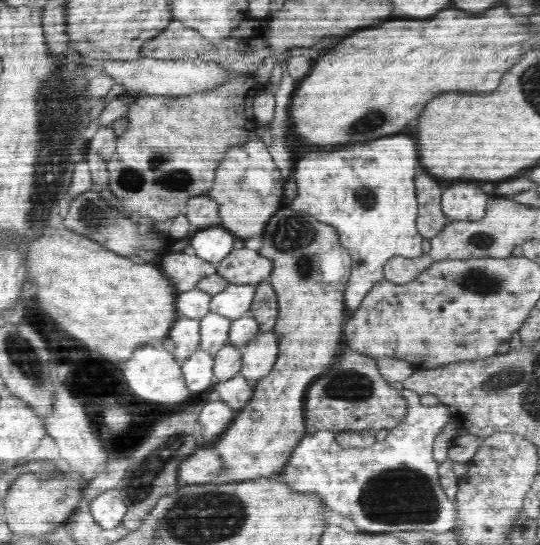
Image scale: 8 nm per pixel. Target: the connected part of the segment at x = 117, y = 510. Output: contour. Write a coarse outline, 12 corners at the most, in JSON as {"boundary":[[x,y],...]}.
{"boundary":[[119,486],[107,489],[89,505],[103,529],[121,525],[128,511]]}

